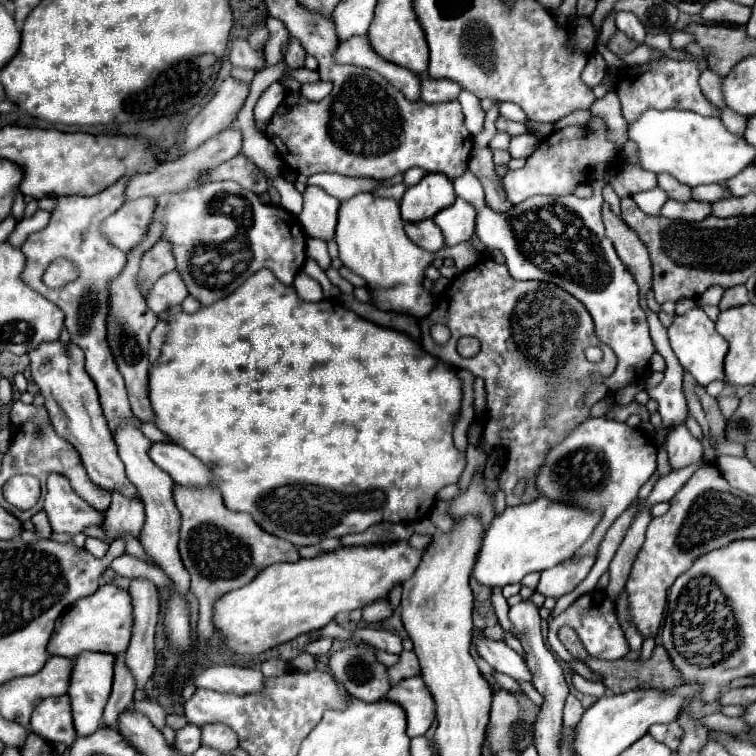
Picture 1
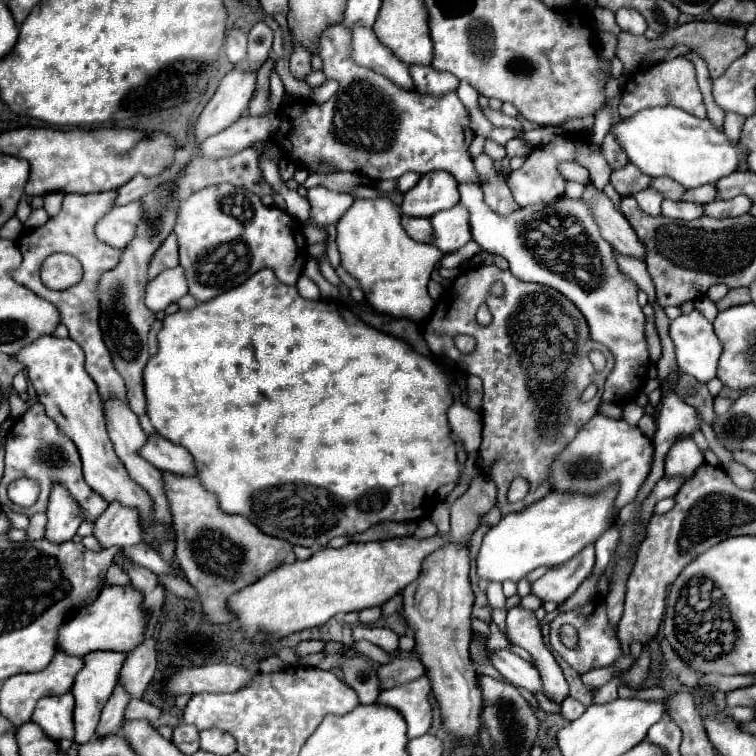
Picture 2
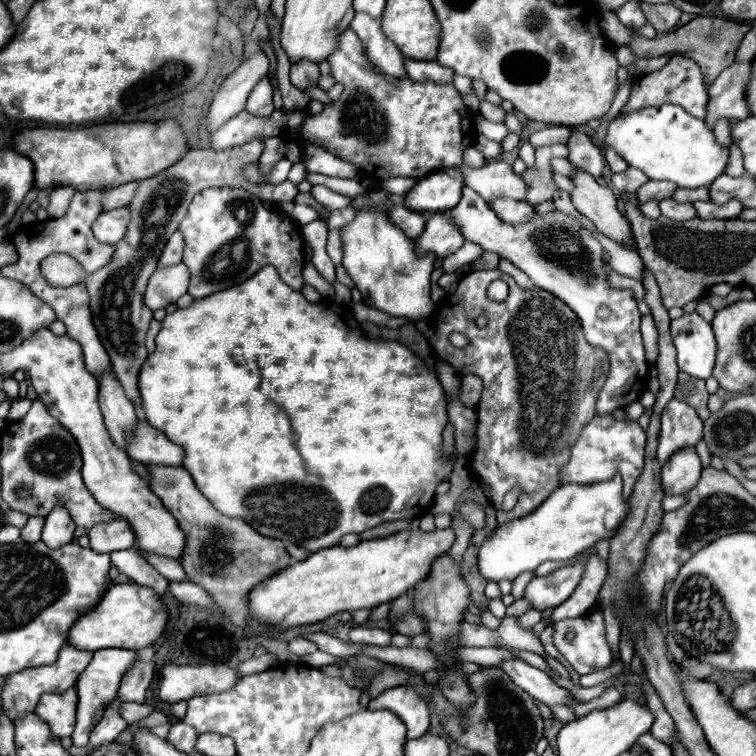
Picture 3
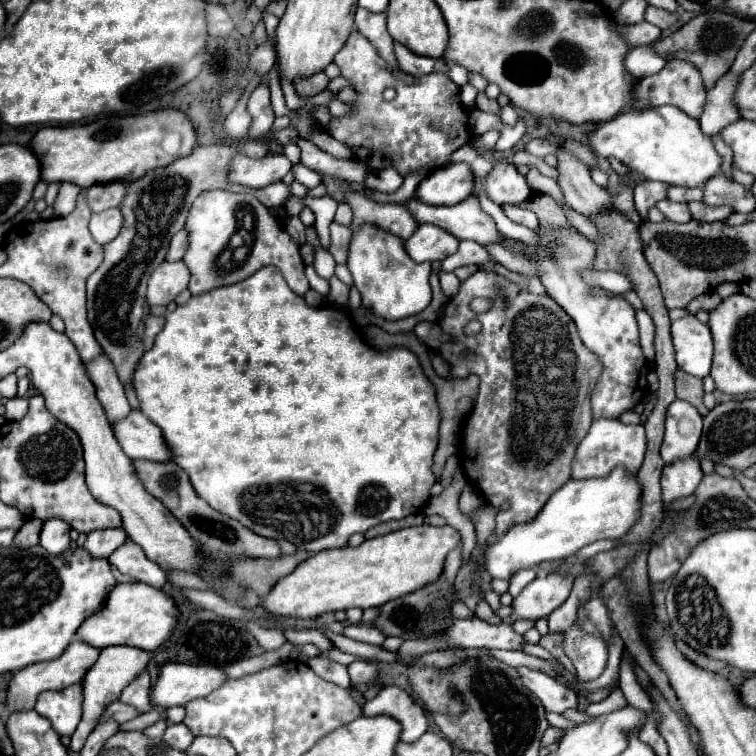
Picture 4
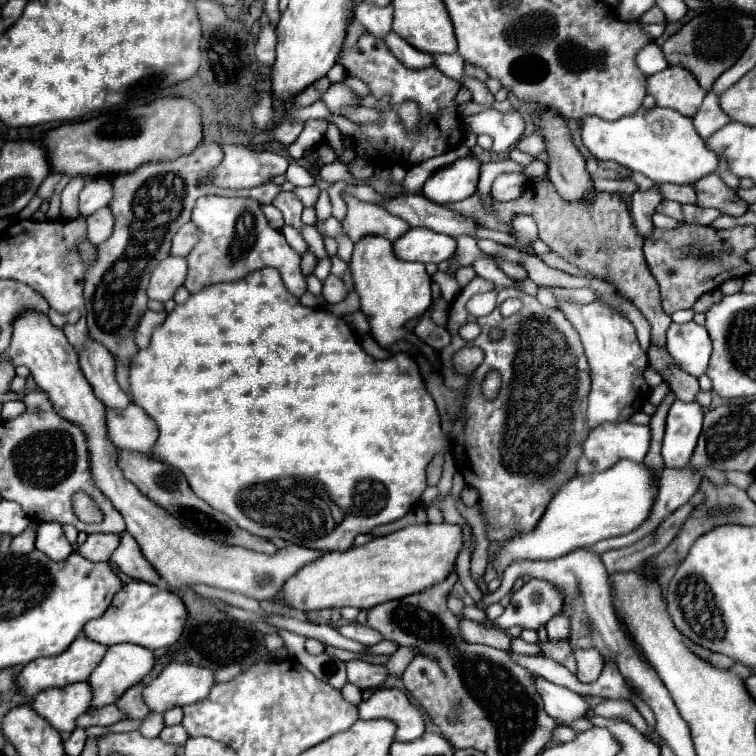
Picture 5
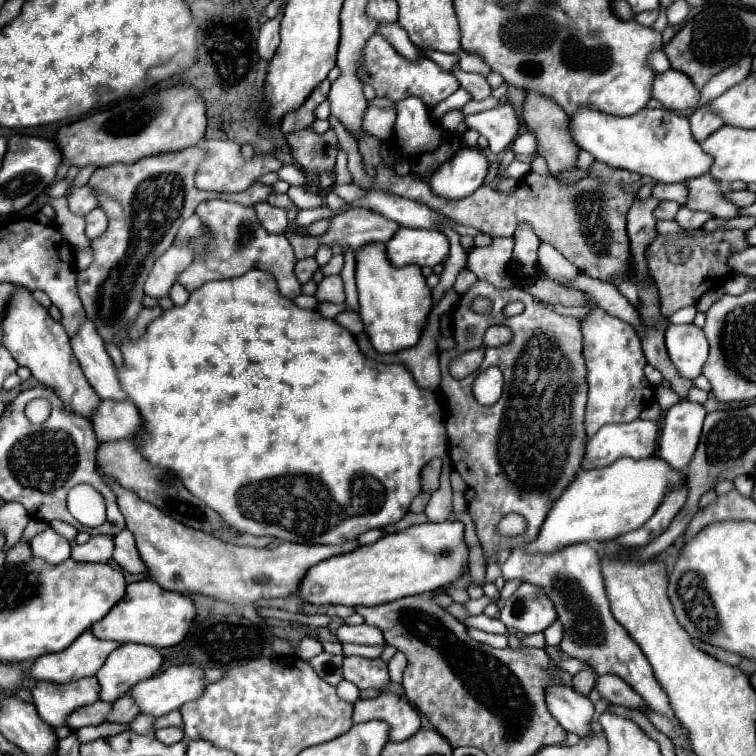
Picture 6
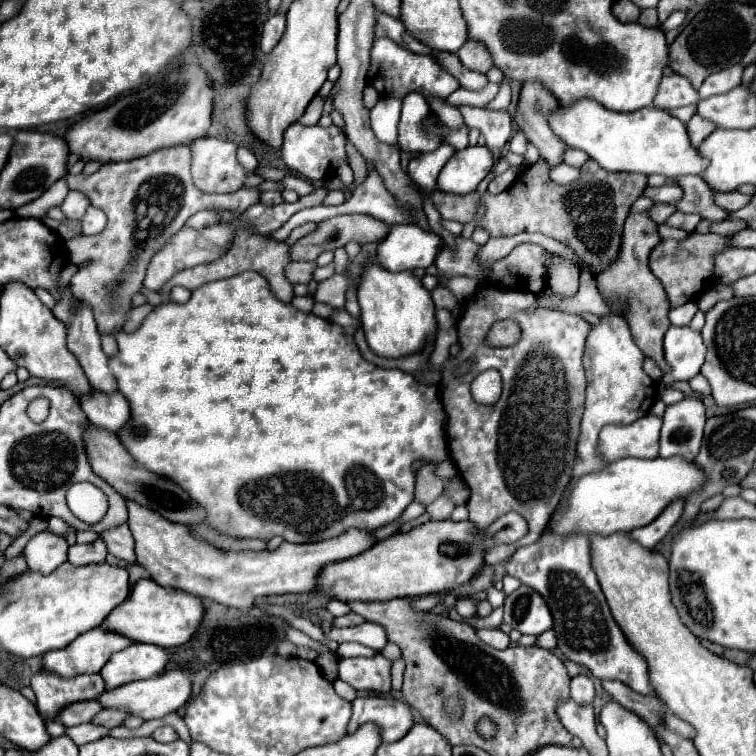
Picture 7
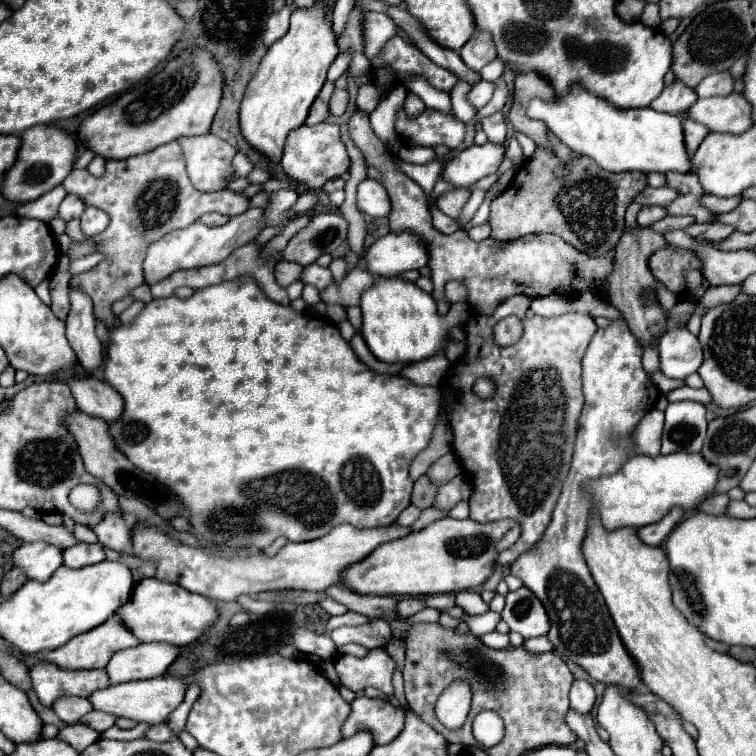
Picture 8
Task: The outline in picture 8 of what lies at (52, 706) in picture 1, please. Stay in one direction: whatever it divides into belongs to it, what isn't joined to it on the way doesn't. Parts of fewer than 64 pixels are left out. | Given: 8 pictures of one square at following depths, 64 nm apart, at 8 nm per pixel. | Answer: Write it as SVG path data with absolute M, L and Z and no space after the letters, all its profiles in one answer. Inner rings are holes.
M38 662L30 670L30 678L32 678L34 692L40 698L40 704L46 708L52 708L52 704L60 696L90 698L96 690L110 686L104 670L68 672L68 670L56 668L54 664L48 664L48 662Z

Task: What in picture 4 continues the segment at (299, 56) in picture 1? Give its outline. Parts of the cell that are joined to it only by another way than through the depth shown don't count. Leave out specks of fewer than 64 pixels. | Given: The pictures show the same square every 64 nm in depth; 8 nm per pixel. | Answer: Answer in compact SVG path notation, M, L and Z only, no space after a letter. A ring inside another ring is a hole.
M314 72L312 76L308 78L296 78L296 92L300 96L314 96L318 92L324 92L326 90L326 84L328 84L328 78L324 72Z

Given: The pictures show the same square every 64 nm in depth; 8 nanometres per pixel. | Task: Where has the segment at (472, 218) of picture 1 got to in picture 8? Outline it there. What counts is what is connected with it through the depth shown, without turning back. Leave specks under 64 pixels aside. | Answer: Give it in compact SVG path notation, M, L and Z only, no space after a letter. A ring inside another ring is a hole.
M390 232L378 238L362 258L368 262L368 272L380 276L398 276L408 270L418 270L428 264L426 242L414 232Z

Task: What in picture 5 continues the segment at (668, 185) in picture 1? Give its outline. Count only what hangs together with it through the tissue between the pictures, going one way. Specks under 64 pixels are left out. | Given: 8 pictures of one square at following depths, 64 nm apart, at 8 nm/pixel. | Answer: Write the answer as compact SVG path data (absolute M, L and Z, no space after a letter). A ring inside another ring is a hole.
M652 186L650 190L636 190L632 194L632 220L642 236L648 236L652 232L652 212L662 202L658 186Z

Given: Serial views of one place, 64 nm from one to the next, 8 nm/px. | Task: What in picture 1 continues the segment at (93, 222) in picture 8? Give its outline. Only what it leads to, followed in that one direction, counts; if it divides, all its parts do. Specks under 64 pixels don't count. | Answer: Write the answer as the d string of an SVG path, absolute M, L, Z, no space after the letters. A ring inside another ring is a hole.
M154 196L130 200L124 208L104 220L104 234L108 236L108 240L112 240L112 244L116 244L116 248L130 252L148 236L156 208L158 198Z

